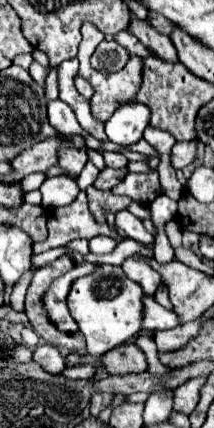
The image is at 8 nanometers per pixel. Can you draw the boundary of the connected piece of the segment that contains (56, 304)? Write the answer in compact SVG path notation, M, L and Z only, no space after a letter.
M89 262L75 264L73 270L61 274L61 278L55 278L53 286L49 286L49 290L43 294L41 302L43 302L43 306L45 306L47 314L49 314L49 320L53 322L53 326L57 326L57 330L67 332L67 334L79 332L77 322L71 318L71 314L67 310L67 294L69 294L71 282L75 278L91 274L95 268L97 268L97 264L89 264Z

